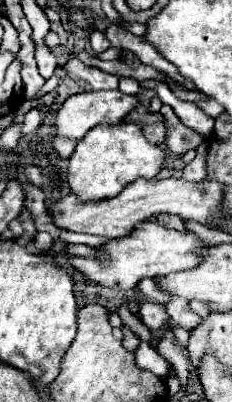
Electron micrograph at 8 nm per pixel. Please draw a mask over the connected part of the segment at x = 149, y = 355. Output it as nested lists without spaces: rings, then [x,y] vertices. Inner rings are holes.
[[[141,340],[139,348],[135,350],[135,360],[137,360],[137,366],[141,370],[149,370],[153,372],[157,378],[165,380],[167,378],[167,372],[169,372],[169,362],[165,358],[161,358],[157,354],[155,348],[151,348],[145,340]]]

